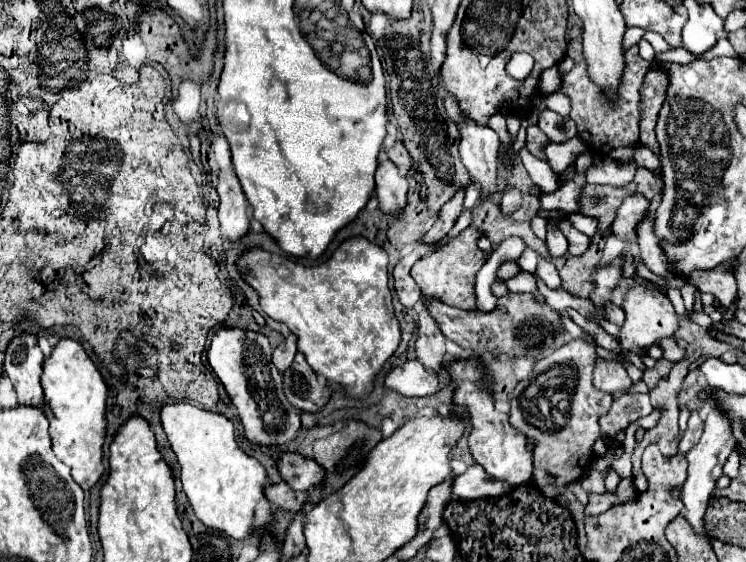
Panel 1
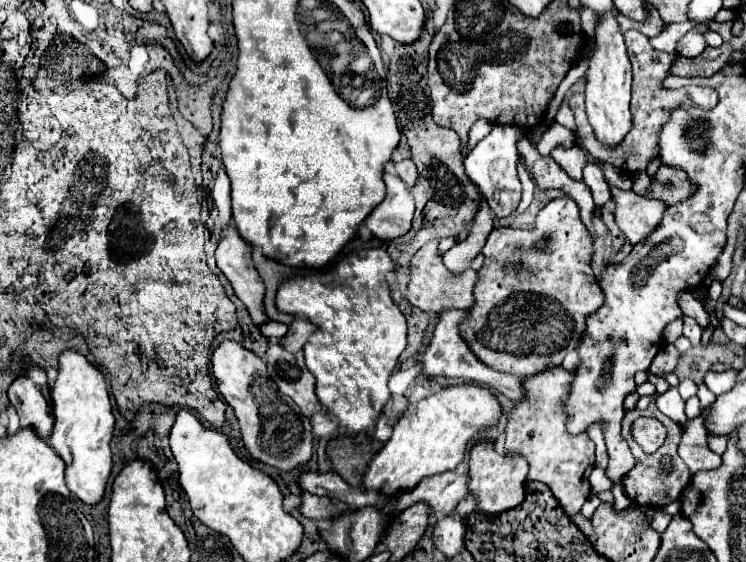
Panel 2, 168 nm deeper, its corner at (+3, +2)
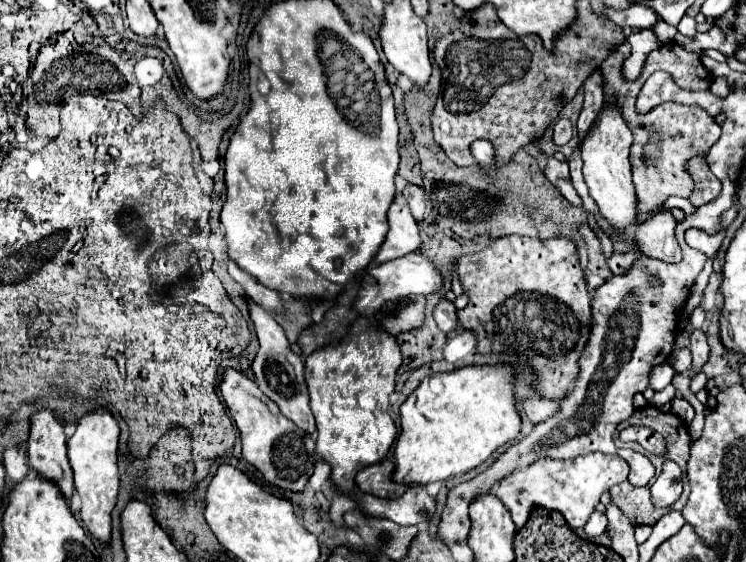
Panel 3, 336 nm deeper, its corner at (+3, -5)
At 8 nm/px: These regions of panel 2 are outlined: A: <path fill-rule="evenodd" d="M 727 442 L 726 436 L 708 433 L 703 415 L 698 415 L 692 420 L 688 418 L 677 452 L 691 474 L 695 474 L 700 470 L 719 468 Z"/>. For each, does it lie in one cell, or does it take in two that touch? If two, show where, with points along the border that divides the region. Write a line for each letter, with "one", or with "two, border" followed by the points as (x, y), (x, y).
A: two, border (709, 433), (706, 436), (707, 446), (720, 457)

